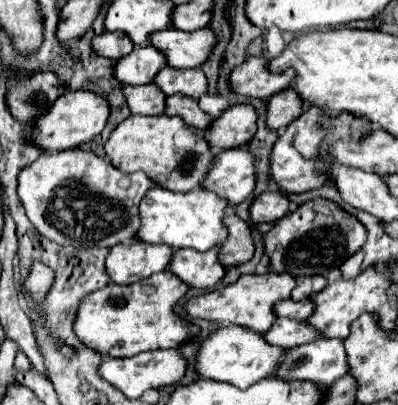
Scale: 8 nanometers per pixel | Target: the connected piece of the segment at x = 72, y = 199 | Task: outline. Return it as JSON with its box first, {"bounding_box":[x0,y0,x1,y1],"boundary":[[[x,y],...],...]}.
{"bounding_box":[18,148,146,248],"boundary":[[[80,148],[62,152],[42,152],[38,160],[34,160],[32,164],[18,172],[18,196],[26,210],[28,220],[42,236],[60,246],[112,248],[114,244],[134,240],[136,230],[140,226],[138,204],[144,194],[146,190],[132,188],[128,174],[114,168],[108,160],[98,158],[94,152],[84,152]]]}

